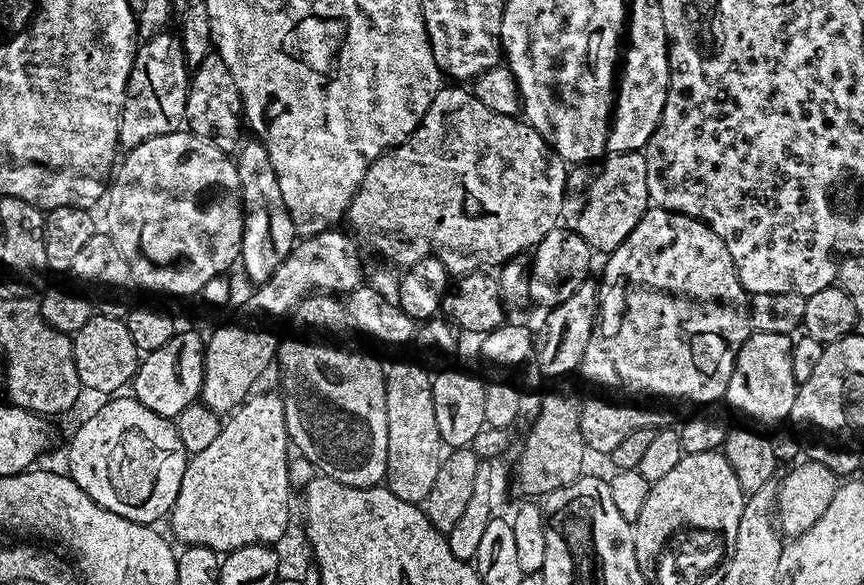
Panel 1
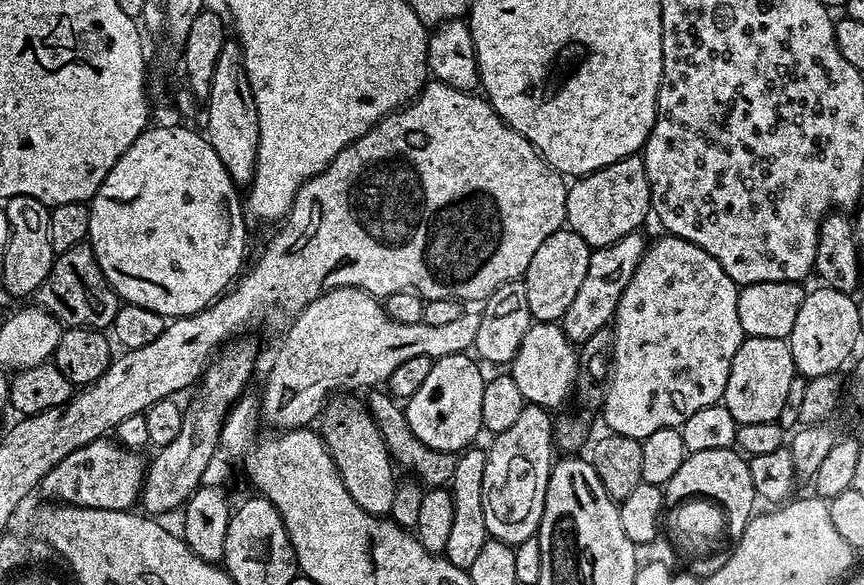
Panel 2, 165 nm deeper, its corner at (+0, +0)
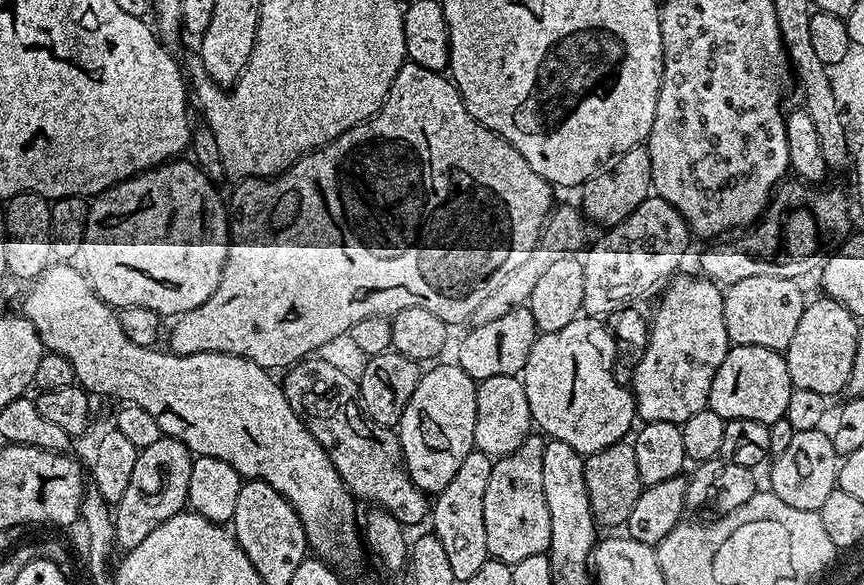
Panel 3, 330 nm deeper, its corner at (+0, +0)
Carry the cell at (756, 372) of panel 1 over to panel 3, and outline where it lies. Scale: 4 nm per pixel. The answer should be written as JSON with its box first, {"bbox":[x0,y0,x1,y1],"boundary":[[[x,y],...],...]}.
{"bbox":[707,344,793,425],"boundary":[[[738,344],[729,347],[722,366],[718,366],[718,374],[714,374],[714,382],[710,382],[707,408],[714,410],[714,414],[718,414],[725,422],[738,418],[750,418],[750,422],[770,425],[785,417],[784,411],[786,406],[790,406],[790,394],[793,390],[787,359],[777,349]]]}

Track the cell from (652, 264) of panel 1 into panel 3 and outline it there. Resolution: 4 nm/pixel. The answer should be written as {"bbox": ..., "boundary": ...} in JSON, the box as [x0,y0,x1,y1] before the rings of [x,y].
{"bbox":[630,274,730,425],"boundary":[[[677,274],[667,281],[663,289],[665,292],[660,296],[660,305],[652,316],[652,329],[646,332],[644,353],[632,376],[630,391],[636,398],[637,417],[644,422],[674,422],[682,425],[686,418],[707,408],[710,382],[714,382],[714,374],[718,374],[718,366],[722,366],[730,347],[721,285],[703,274],[684,275]]]}

